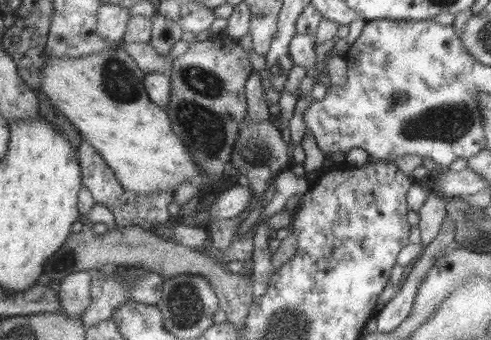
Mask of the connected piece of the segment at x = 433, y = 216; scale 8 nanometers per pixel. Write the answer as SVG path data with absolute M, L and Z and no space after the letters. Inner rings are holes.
M434 186L431 187L431 192L429 193L425 203L421 205L418 209L418 227L419 234L421 236L421 247L429 247L433 238L439 233L439 228L443 224L444 219L446 218L446 199L443 196L440 196Z

